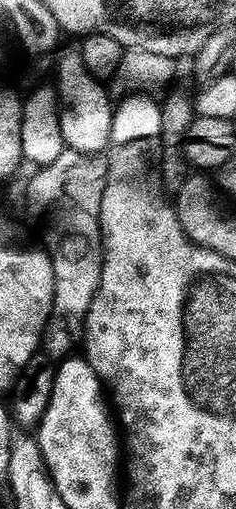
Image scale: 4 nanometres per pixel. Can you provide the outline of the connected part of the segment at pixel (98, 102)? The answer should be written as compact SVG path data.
M77 53L63 55L59 59L59 68L55 75L59 78L57 86L57 106L61 133L64 144L75 151L80 151L80 156L95 157L108 150L111 141L111 116L113 102L107 96L107 91L100 80L93 78L89 69L85 69L83 58Z

